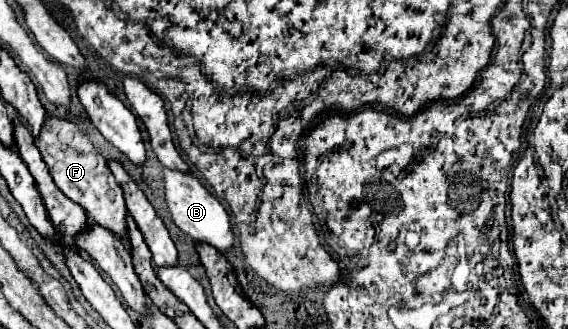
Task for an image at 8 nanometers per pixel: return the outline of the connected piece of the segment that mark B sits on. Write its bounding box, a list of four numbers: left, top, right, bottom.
[164,169,236,253]

